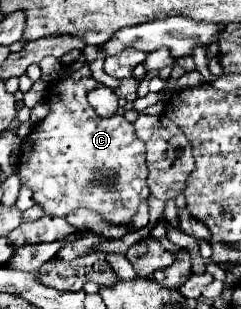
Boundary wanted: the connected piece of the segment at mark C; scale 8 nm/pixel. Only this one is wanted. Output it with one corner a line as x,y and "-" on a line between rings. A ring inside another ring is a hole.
83,63
79,71
75,71
67,79
57,79
51,83
47,91
49,113
43,121
35,123
33,131
21,145
21,153
17,159
17,175
23,185
33,191
33,197
39,205
43,205
47,215
67,217
75,209
91,209
99,213
107,223
127,225
131,217
137,213
139,201
149,197
147,187
147,167
145,167
145,145
135,137
133,123
129,123
123,115
115,113
113,117
99,117
87,101
87,93
95,89
99,81
91,77
89,65

